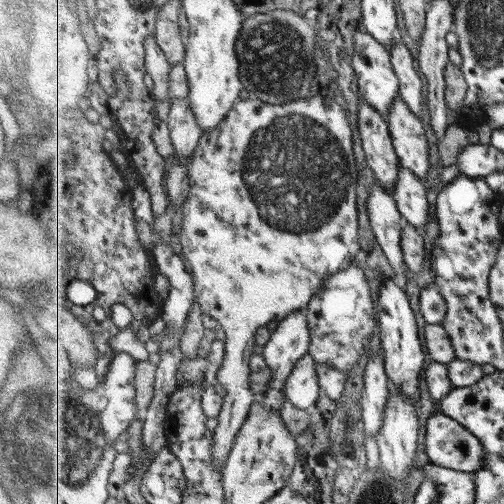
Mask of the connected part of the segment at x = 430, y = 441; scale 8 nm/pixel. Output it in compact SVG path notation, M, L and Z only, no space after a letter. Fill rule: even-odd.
M443 413L428 422L426 453L434 465L470 473L482 469L486 459L483 443L461 422Z

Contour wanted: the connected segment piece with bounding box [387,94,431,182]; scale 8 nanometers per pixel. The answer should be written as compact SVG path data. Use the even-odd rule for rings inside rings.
M401 94L393 101L387 121L400 164L426 182L431 170L427 131Z

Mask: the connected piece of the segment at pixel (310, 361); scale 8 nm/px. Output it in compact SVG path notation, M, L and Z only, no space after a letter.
M307 353L302 361L295 366L287 380L285 392L287 399L295 407L309 410L321 398L321 383L319 383L319 364Z

